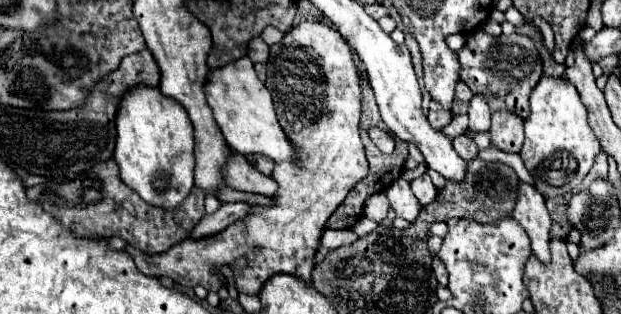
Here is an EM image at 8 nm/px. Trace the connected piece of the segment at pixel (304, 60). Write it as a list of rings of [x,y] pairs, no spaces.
[[[301,22],[301,24],[293,26],[281,42],[271,46],[271,56],[267,60],[265,86],[269,88],[269,92],[273,96],[277,118],[279,118],[287,138],[299,150],[297,162],[277,164],[273,170],[273,178],[279,182],[279,192],[273,196],[275,206],[273,208],[255,206],[255,210],[251,210],[251,214],[247,218],[231,224],[223,232],[201,238],[201,240],[187,238],[187,240],[171,246],[171,250],[167,250],[167,254],[163,252],[163,254],[149,256],[149,254],[135,250],[133,258],[135,258],[137,268],[143,274],[155,276],[155,278],[161,278],[167,274],[181,286],[195,288],[197,284],[201,284],[207,290],[217,292],[221,288],[221,282],[219,282],[219,278],[215,278],[211,274],[211,270],[221,264],[231,264],[235,258],[245,254],[249,264],[243,272],[235,274],[235,286],[239,292],[259,294],[265,280],[269,280],[277,272],[287,272],[287,274],[299,276],[303,280],[311,278],[313,256],[319,246],[319,238],[321,238],[325,222],[329,220],[333,210],[343,202],[343,198],[349,194],[349,190],[355,186],[355,182],[359,182],[367,176],[367,160],[365,160],[363,144],[361,144],[361,136],[359,136],[361,72],[355,64],[353,50],[343,40],[343,36],[337,34],[337,30],[333,30],[331,26],[321,24],[321,22]]]

